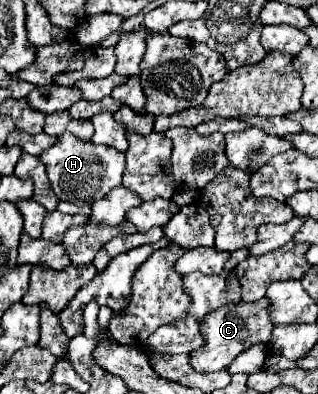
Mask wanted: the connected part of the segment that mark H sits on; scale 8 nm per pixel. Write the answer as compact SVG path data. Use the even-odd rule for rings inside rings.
M72 135L58 137L58 141L40 155L40 161L46 165L48 179L56 197L74 205L92 205L94 201L102 199L102 195L108 195L114 187L122 183L124 153L108 145L78 141Z

